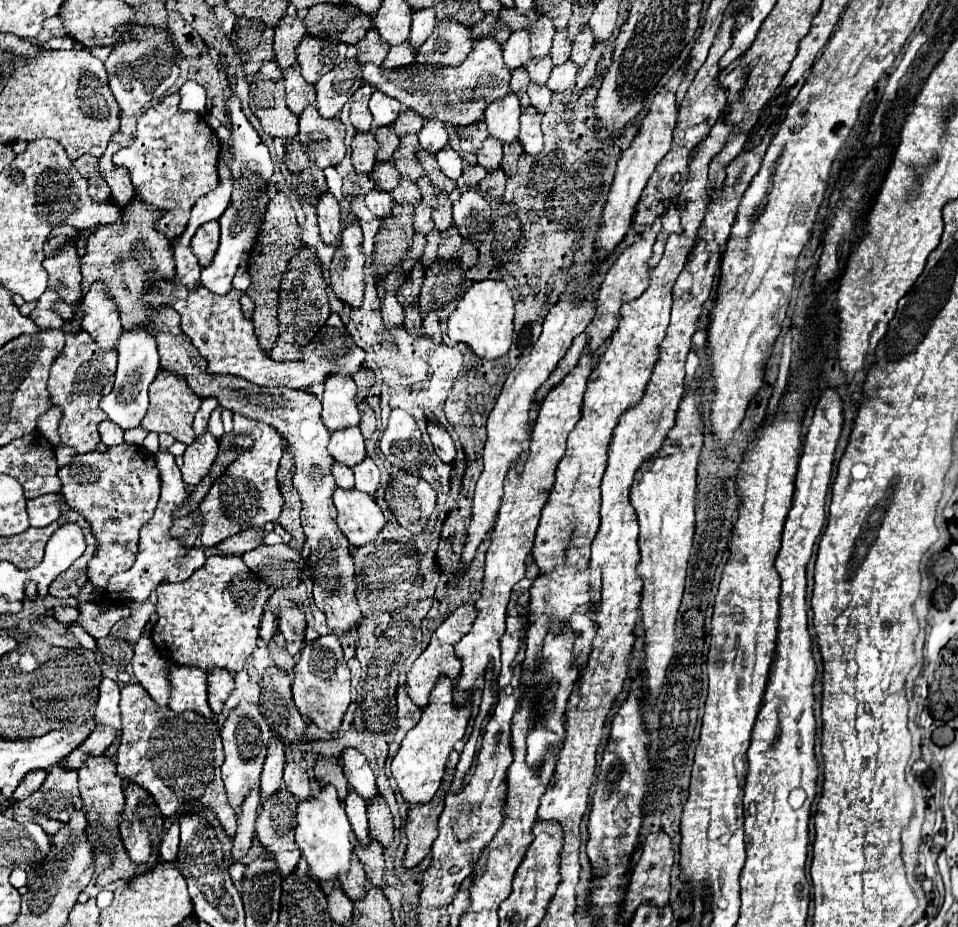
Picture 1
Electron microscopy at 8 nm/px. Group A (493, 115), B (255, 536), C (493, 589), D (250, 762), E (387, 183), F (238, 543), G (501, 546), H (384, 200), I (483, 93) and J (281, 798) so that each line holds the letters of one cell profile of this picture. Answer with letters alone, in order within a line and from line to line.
A
B F
C G
D
E
H
I
J

